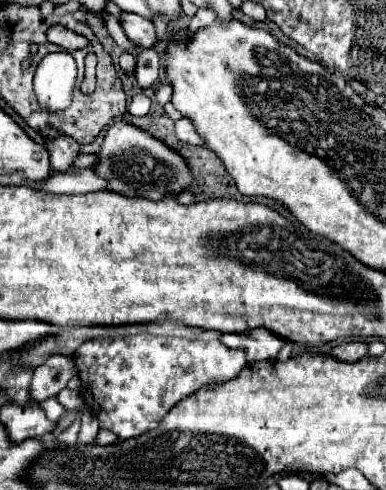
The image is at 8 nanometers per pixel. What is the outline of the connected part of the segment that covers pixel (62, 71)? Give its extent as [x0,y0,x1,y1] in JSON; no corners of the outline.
[33,53,78,113]

